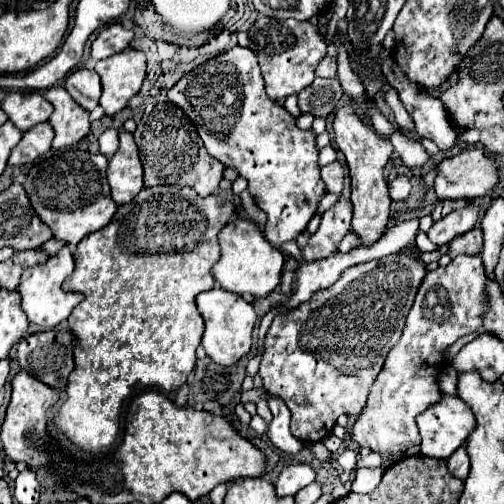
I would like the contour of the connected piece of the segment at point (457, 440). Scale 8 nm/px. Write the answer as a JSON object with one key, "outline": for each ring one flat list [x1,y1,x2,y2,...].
{"outline":[[443,395,437,405,417,417,417,425,423,439,421,453,447,459,475,429,475,415,459,397]]}

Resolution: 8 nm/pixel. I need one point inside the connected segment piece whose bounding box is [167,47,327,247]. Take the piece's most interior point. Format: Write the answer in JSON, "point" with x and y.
{"point":[225,97]}

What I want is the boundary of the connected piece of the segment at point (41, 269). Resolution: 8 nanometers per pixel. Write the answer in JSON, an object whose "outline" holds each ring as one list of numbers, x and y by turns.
{"outline":[[63,247,57,255,49,257,45,263,35,265,35,267,27,267,23,271,21,283,19,283,19,295,21,295,21,309,27,313,29,321,39,325,41,329,53,329,55,325,59,325,61,321,65,321,71,311,81,303,83,295,81,293,65,293,61,289,63,281,73,273,73,255,67,247]]}

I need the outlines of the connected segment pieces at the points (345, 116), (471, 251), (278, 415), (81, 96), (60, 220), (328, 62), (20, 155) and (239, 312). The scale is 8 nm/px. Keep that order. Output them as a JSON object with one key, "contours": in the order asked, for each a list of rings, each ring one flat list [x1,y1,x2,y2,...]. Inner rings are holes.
{"contours":[[[347,105,335,113,333,121,335,143,343,151,351,175,351,203,353,203,353,223,351,229,359,237,361,245,373,245,387,229,391,199,387,193,387,181,383,177,383,169,393,155,391,141,379,137,371,127,367,127,359,115]],[[475,227,467,235,459,235,459,239,453,239,449,245,449,255,479,255,483,249,483,231]],[[271,397,269,399,269,409,273,413,273,419,267,427,267,437,269,441,283,453,287,455,295,455,303,449,303,441,295,439,289,431,289,419,291,419,291,413,287,409,287,405,277,399,277,397]],[[75,69,65,79,65,89,69,95,87,111,93,111,99,105,101,97,101,79,91,69]],[[77,149,55,153,31,167,23,187,31,199,35,213,45,225,51,227,55,239,77,245,85,235,103,229,113,219,117,205,111,199,105,171,107,157,101,153,91,155]],[[327,55,317,67,317,77,335,77,335,75,337,75,337,59]],[[39,123,33,129,23,133,23,139,15,145,15,149,11,151,9,157,9,165,13,167,21,167,27,163,33,163,37,157,45,155,51,149,51,141,53,141,53,131,49,127,49,123]],[[213,287,211,291,205,291,197,297,197,307,205,319,205,335,201,339,201,345,217,365,235,365,243,355,251,351,251,335,257,319,251,303,247,303,241,295]]]}

